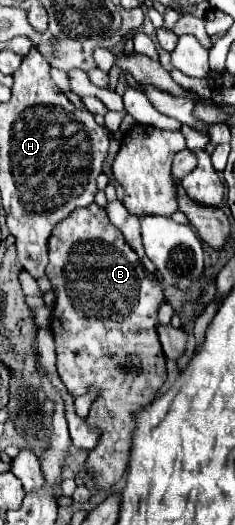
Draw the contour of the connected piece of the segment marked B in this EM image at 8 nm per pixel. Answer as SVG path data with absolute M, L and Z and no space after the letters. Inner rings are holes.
M96 203L72 211L72 215L60 221L48 241L50 263L46 275L54 285L56 303L52 309L50 331L56 341L56 367L58 375L74 397L80 397L88 387L98 387L100 397L92 403L88 423L100 429L100 443L88 457L88 471L94 475L100 489L108 489L124 475L130 459L134 413L146 409L158 389L166 381L166 357L158 339L158 309L164 301L164 289L160 279L150 275L140 257L126 243L124 235L110 223L106 211Z

